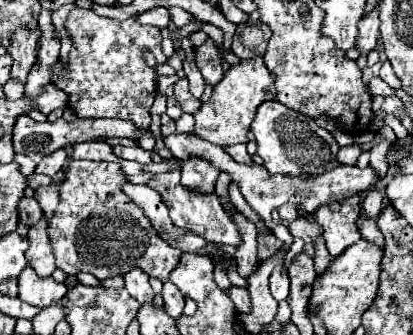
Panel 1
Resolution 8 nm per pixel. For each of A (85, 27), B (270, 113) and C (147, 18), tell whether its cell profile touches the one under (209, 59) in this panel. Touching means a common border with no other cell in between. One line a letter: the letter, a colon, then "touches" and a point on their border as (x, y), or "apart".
A: apart
B: apart
C: apart

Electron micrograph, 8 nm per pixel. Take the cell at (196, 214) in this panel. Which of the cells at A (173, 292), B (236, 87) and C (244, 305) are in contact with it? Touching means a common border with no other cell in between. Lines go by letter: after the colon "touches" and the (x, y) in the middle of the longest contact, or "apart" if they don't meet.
A: apart
B: apart
C: apart

